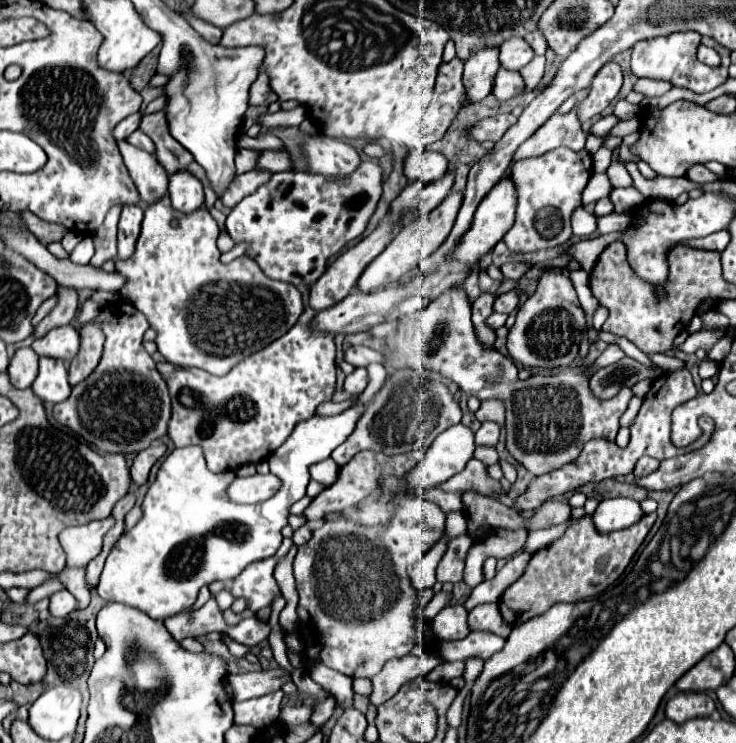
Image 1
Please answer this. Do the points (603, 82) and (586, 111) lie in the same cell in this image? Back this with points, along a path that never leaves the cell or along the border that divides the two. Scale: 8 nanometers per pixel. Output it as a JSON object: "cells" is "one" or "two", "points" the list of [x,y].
{"cells":"one","points":[[599,89],[591,111]]}

